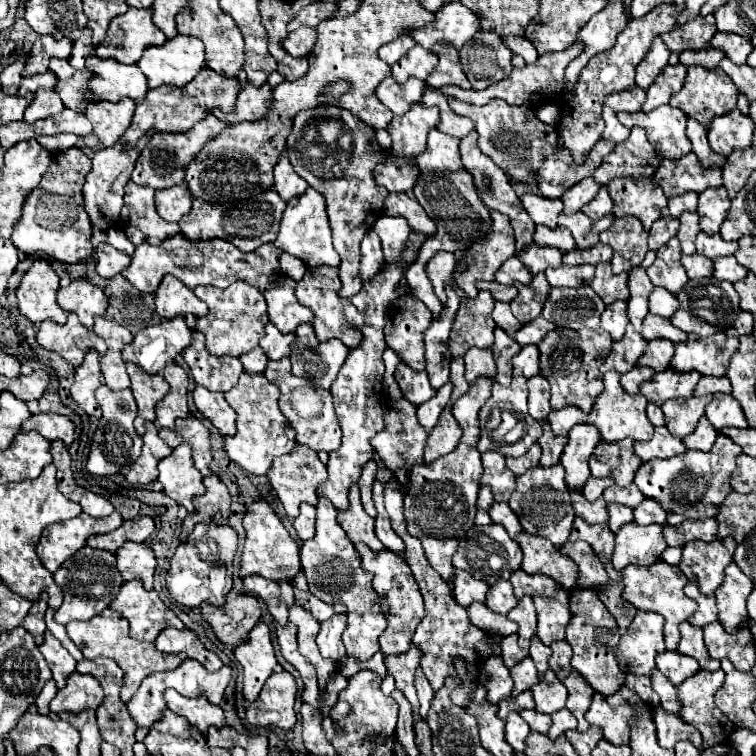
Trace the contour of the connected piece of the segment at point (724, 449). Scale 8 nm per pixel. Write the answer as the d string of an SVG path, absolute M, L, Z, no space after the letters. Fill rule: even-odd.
M717 435L717 441L709 452L691 449L683 455L671 459L653 459L643 463L635 475L635 485L645 497L659 499L661 507L667 511L667 525L679 525L685 519L705 519L719 511L719 505L731 493L731 473L735 471L736 459L741 455L741 447L733 443L727 435Z

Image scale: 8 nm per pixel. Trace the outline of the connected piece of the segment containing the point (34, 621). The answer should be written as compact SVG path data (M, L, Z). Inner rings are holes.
M41 593L39 601L35 601L23 621L23 627L33 635L35 643L43 643L43 633L45 633L45 621L43 615L47 611L47 593Z

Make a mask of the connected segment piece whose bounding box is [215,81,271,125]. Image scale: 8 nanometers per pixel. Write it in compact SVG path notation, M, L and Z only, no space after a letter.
M243 81L243 91L237 95L237 105L233 113L221 113L217 111L215 117L229 121L231 125L243 123L243 121L259 121L265 119L271 111L271 85L265 83L261 87L253 87L251 83Z

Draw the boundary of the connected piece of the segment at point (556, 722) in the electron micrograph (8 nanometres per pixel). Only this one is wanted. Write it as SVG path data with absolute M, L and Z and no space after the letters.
M559 709L557 713L551 715L551 719L553 719L553 725L551 725L549 733L547 733L551 739L557 739L561 733L565 733L569 729L577 729L577 719L567 709Z

